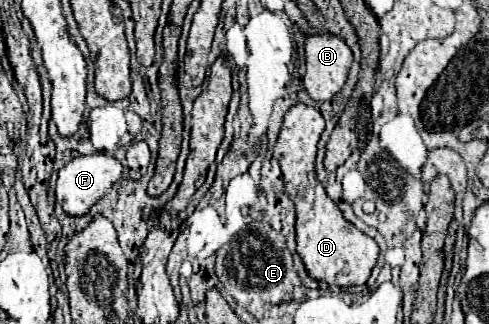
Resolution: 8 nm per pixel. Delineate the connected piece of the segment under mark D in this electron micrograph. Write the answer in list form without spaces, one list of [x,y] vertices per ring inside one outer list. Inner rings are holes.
[[[294,104],[284,116],[284,124],[274,146],[274,156],[282,168],[286,192],[296,206],[296,250],[314,280],[336,286],[366,284],[372,268],[376,266],[380,248],[374,238],[366,236],[344,218],[342,210],[326,194],[316,176],[316,146],[324,126],[324,116],[316,108],[308,104]]]

